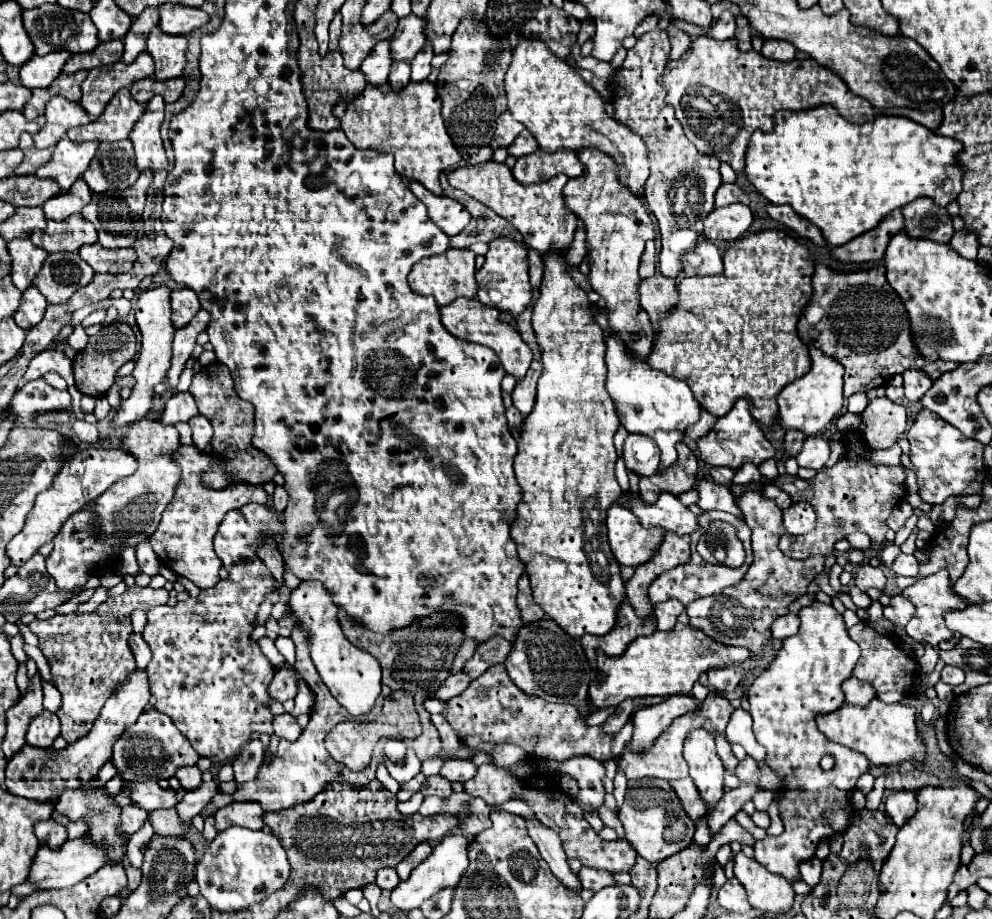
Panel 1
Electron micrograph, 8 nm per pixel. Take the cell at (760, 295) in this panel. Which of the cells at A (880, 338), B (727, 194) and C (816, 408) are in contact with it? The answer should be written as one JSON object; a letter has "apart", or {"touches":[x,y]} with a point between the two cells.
{"A":{"touches":[806,305]},"B":"apart","C":{"touches":[795,380]}}

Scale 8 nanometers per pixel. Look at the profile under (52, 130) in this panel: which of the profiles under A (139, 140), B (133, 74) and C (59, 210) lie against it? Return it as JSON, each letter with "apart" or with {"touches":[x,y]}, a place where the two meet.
{"A":"apart","B":{"touches":[85,111]},"C":"apart"}

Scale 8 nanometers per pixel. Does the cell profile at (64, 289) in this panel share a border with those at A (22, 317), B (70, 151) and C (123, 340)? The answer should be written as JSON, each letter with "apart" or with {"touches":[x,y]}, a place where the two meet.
{"A":{"touches":[41,293]},"B":"apart","C":"apart"}

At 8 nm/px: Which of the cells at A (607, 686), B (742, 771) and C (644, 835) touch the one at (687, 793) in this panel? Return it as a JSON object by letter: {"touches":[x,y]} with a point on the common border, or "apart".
{"A":"apart","B":"apart","C":{"touches":[681,805]}}

